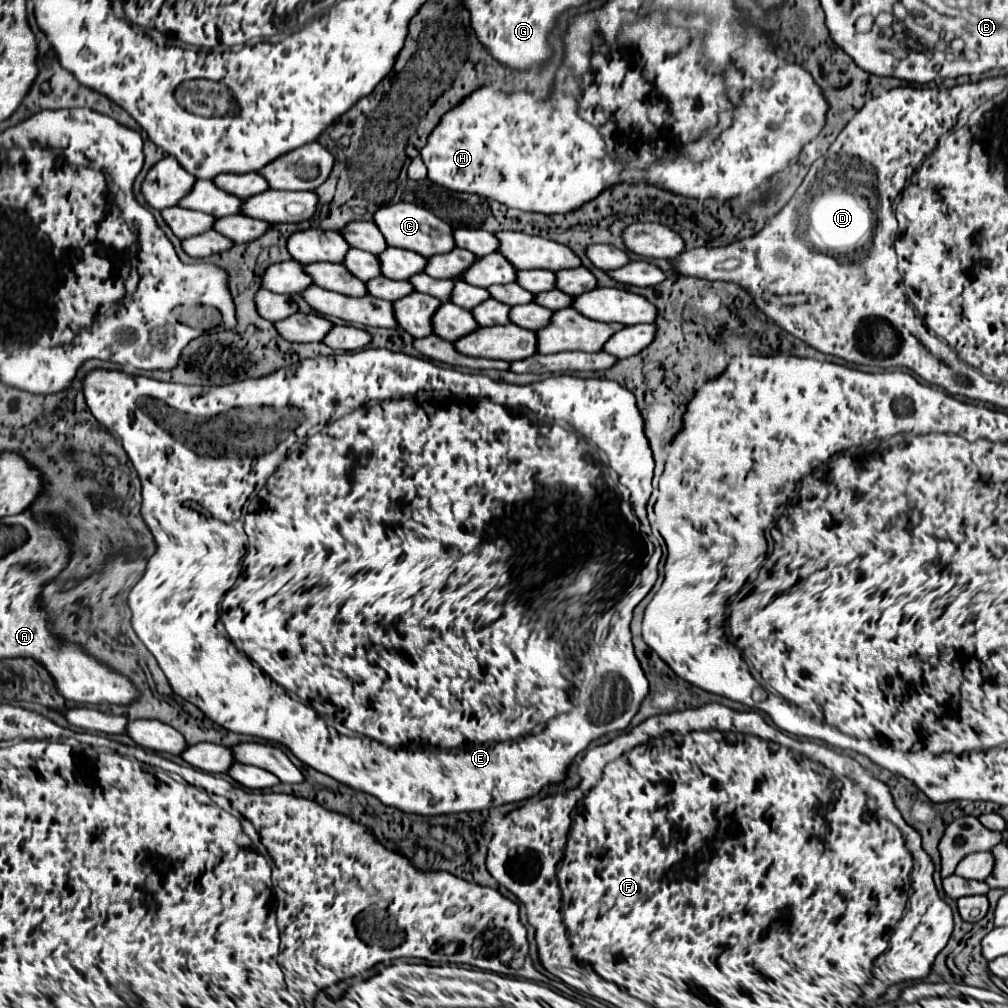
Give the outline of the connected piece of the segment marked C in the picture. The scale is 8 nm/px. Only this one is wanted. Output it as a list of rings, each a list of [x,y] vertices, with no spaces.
[[[398,202],[398,204],[392,204],[392,206],[380,208],[374,214],[374,222],[382,230],[388,246],[406,248],[406,250],[422,254],[424,258],[430,258],[430,256],[436,256],[436,254],[446,254],[446,252],[454,250],[454,246],[456,246],[454,232],[452,232],[450,224],[446,224],[444,220],[434,216],[430,210],[426,210],[422,206],[416,206],[416,204],[410,204],[410,202]]]

